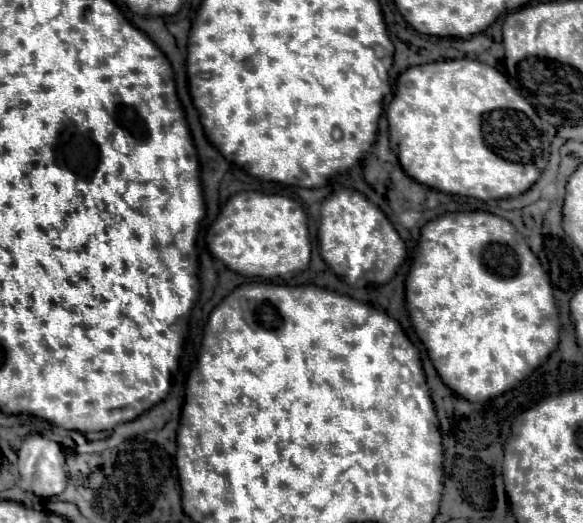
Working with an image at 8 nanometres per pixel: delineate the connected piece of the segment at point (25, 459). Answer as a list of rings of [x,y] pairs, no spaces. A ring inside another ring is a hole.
[[[29,434],[17,450],[17,456],[19,474],[31,486],[35,496],[51,498],[65,490],[65,456],[57,442],[41,434]]]

